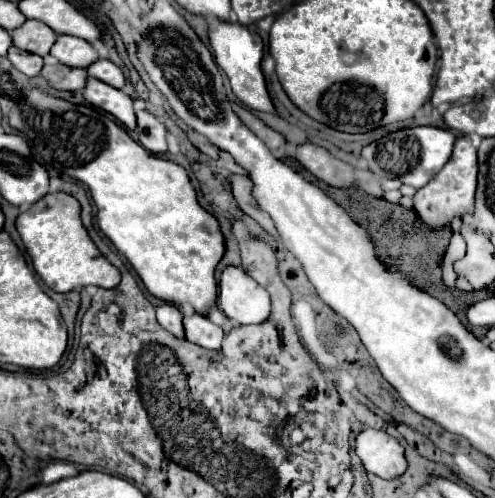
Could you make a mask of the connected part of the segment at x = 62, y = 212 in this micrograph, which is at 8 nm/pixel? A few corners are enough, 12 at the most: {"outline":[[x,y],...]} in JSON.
{"outline":[[48,193],[16,219],[34,271],[56,293],[114,289],[120,271]]}

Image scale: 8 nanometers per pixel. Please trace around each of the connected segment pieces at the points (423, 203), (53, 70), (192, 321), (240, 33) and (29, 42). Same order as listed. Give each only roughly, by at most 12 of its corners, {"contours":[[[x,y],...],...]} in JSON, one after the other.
{"contours":[[[456,139],[450,161],[414,195],[432,227],[472,213],[476,149]],[[46,63],[40,75],[58,91],[82,91],[86,69]],[[198,313],[186,315],[186,339],[212,351],[222,347],[222,327]],[[208,19],[208,39],[232,93],[274,113],[260,69],[264,41],[240,23]],[[42,21],[14,29],[18,49],[48,55],[56,33]]]}

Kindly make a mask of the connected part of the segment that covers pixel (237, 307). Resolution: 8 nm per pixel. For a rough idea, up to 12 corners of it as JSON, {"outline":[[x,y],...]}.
{"outline":[[240,267],[222,271],[218,307],[238,325],[272,311],[268,291]]}

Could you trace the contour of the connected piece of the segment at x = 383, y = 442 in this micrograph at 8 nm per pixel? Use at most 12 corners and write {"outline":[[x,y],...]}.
{"outline":[[380,429],[356,437],[368,473],[396,479],[406,471],[404,447]]}

